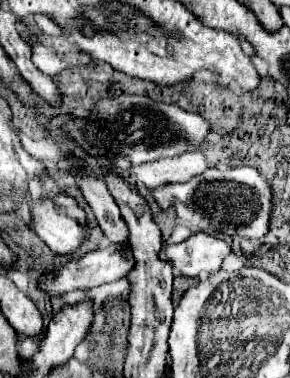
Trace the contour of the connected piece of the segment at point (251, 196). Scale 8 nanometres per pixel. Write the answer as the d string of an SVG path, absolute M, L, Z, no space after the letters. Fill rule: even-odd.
M236 166L228 170L208 168L184 184L168 184L154 188L152 198L156 200L160 210L172 208L178 200L182 204L190 204L194 210L200 210L210 218L210 228L216 234L224 234L224 236L238 234L250 240L258 240L266 236L270 214L274 208L270 182L258 172L258 168L252 166Z

